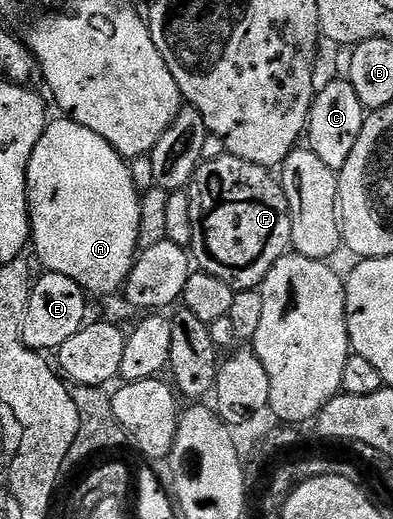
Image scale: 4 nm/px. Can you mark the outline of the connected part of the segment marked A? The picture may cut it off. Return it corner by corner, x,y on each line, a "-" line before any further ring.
59,116
59,121
51,120
47,124
45,131
40,135
40,143
32,151
32,159
28,163
26,172
26,190
30,200
30,231
32,234
32,249
38,252
38,261
43,266
43,270
51,273
66,273
70,277
75,277
79,285
86,290
87,294
94,293
114,293
123,288
132,271
135,260
140,252
138,236
141,233
141,194
138,191
129,162
115,150
113,144
104,137
81,124
79,121
71,119
69,116

